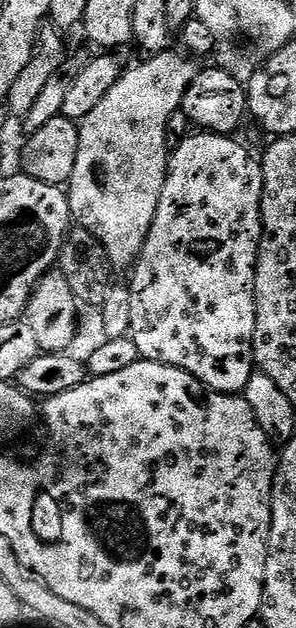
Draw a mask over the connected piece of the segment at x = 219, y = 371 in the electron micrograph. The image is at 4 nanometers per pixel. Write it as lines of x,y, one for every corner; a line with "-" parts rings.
196,132
188,135
170,150
167,163
167,178
161,191
161,199
157,203
157,215
153,215
153,227
149,227
149,235
145,239
139,259
130,270
129,288
133,295
133,319
130,336
137,343
140,358
148,361
163,361
166,365
176,365
189,371
209,389
218,393
242,394
247,388
252,373
256,372
255,352
253,351
253,331
255,330
255,264
259,258
259,241
263,237
263,167
262,164
231,135
221,133

